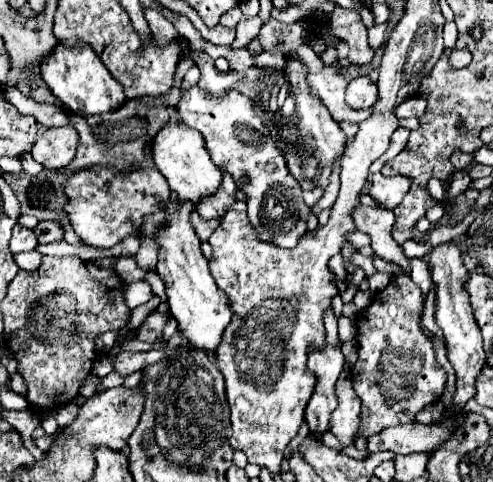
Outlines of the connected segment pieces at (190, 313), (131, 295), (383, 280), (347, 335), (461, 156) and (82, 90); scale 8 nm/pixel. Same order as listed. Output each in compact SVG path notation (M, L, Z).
M170 201L166 209L170 213L168 227L156 237L156 243L160 245L160 261L156 273L166 285L166 295L170 299L168 305L172 317L178 321L178 333L188 339L194 349L202 349L208 357L216 359L216 349L234 313L228 303L228 297L224 297L224 293L220 293L220 289L216 287L208 269L208 261L200 251L200 239L196 237L194 227L190 225L188 215L192 211L192 203L180 201L176 205Z
M144 280L130 283L130 285L126 287L126 291L124 291L124 299L126 299L126 305L128 305L130 311L132 311L134 307L146 303L150 297L152 297L152 287Z
M375 273L372 277L368 277L369 290L376 294L384 290L391 281L391 276L387 273Z
M345 317L338 319L338 337L342 343L355 339L356 333L355 319Z
M457 152L451 156L451 162L456 171L468 172L477 162L475 161L474 154Z
M58 43L56 53L52 53L48 61L42 63L42 77L50 87L52 95L74 115L108 113L126 101L122 85L114 81L110 71L102 65L98 55L88 45L66 47Z

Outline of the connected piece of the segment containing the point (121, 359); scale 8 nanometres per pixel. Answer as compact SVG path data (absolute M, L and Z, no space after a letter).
M150 349L150 351L142 351L142 353L122 351L116 357L114 371L122 373L122 375L130 375L130 373L134 373L138 369L144 369L148 365L158 363L160 359L164 359L164 349Z

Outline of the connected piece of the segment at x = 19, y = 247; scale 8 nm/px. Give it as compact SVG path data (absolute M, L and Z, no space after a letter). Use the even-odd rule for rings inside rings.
M16 225L14 233L12 233L12 239L10 239L10 251L20 253L20 251L32 251L36 247L38 247L38 241L36 241L34 231Z

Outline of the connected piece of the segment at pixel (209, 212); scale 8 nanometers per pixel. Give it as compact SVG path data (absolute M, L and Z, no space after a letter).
M224 173L224 181L220 185L220 191L208 199L202 199L200 205L196 207L200 217L204 221L210 221L210 219L222 219L226 211L230 211L230 207L236 203L236 183L232 177L228 177L228 173Z

